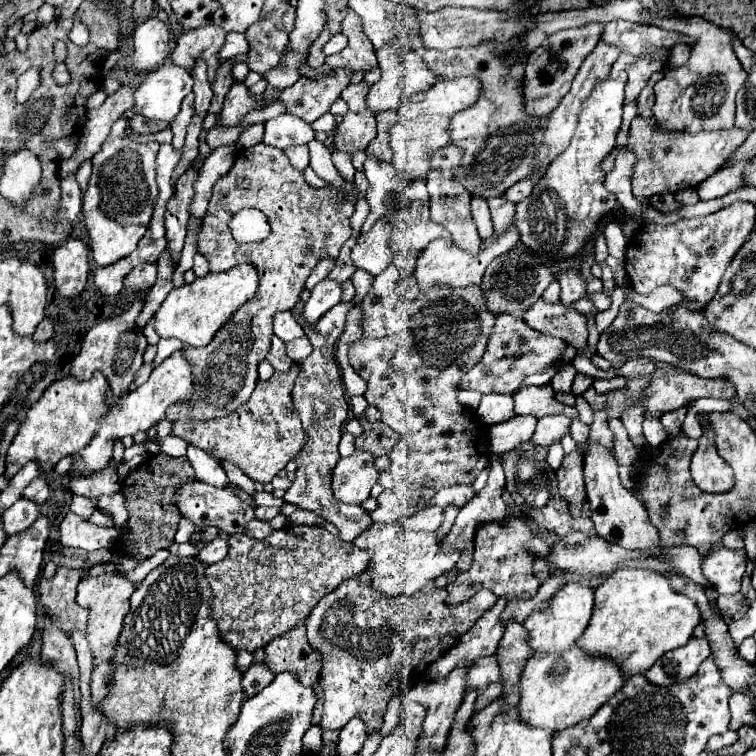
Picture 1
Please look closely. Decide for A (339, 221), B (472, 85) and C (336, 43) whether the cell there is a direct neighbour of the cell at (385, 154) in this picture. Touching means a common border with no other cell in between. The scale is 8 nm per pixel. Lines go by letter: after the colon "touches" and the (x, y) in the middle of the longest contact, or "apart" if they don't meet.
A: apart
B: touches (392, 151)
C: apart

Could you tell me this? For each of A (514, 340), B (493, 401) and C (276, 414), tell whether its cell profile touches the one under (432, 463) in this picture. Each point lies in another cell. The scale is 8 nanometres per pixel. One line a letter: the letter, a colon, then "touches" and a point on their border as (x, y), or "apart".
A: touches (471, 367)
B: touches (479, 419)
C: apart

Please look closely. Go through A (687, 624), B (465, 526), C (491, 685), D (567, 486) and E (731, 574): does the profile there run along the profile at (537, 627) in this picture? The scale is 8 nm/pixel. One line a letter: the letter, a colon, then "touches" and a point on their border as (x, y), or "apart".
A: touches (590, 618)
B: apart
C: apart
D: apart
E: apart

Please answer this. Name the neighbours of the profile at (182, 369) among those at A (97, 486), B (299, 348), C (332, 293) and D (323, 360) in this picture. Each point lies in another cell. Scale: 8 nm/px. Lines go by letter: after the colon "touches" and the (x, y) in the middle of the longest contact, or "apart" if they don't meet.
A: touches (83, 474)
B: apart
C: apart
D: apart

